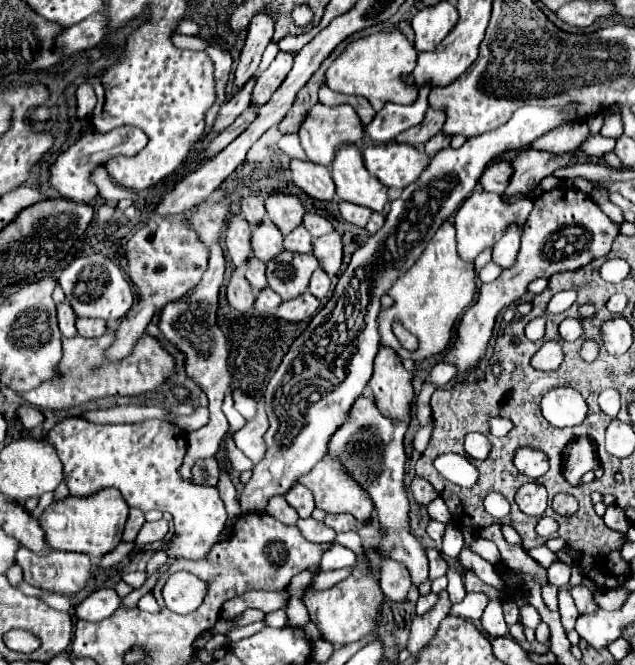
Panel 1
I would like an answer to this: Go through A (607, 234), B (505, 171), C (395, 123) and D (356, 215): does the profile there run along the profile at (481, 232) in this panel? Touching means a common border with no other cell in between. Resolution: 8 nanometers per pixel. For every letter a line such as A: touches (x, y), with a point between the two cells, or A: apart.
A: touches (528, 215)
B: touches (493, 192)
C: apart
D: apart

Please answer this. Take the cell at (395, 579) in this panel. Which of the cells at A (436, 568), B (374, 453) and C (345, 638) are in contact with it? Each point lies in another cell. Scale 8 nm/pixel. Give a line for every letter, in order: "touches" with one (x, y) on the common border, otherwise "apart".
A: apart
B: touches (405, 567)
C: touches (380, 577)

